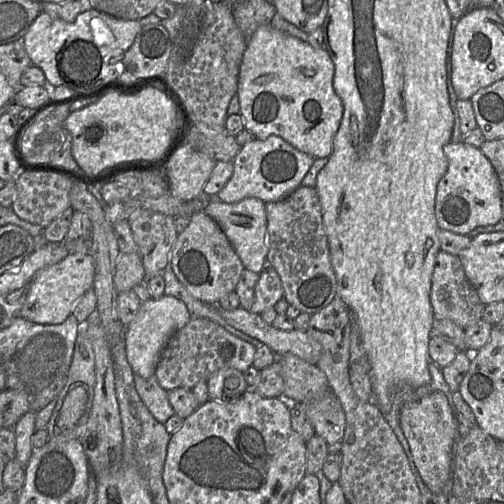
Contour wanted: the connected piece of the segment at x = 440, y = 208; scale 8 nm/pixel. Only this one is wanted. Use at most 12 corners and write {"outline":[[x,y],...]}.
{"outline":[[448,143],[439,229],[468,235],[502,220],[497,173],[479,148]]}

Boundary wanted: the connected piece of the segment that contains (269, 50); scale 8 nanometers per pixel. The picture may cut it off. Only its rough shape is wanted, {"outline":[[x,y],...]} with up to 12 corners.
{"outline":[[261,25],[244,128],[329,157],[343,117],[325,48]]}

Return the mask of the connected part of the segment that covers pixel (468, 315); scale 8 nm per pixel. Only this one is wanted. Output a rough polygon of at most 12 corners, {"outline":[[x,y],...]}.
{"outline":[[440,250],[431,279],[434,318],[465,329],[485,304],[458,256]]}

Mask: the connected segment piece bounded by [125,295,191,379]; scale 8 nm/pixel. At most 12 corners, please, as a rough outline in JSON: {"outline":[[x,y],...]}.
{"outline":[[179,299],[142,302],[125,328],[133,373],[155,375],[169,339],[191,319]]}

